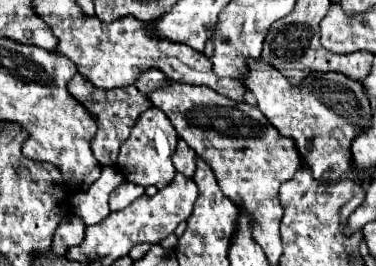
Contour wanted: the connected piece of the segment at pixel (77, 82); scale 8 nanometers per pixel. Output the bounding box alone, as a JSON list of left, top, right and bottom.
[68,69,168,167]

